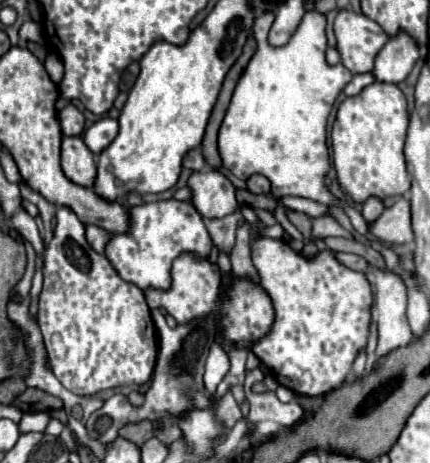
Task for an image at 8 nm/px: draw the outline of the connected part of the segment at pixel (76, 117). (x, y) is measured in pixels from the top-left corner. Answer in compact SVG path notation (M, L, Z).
M69 103L67 107L63 107L63 109L59 111L59 115L61 115L63 135L81 135L81 133L83 133L85 117L83 117L83 113L81 113L73 103Z

